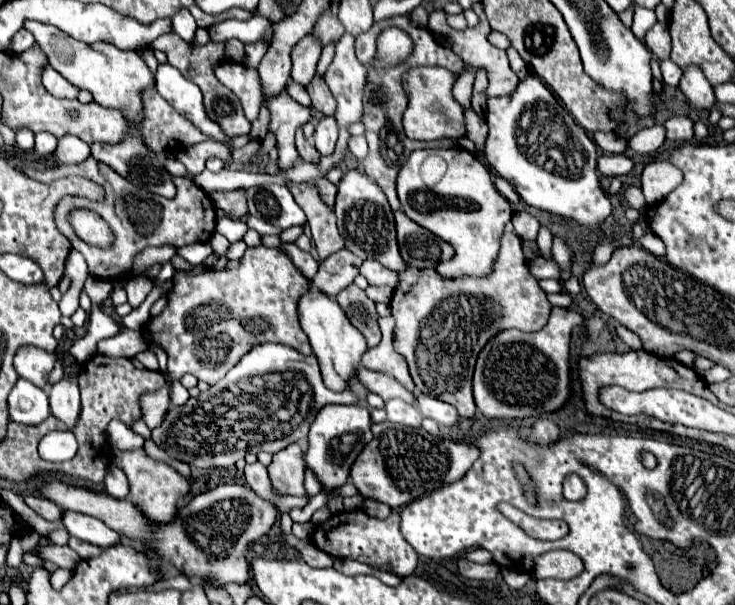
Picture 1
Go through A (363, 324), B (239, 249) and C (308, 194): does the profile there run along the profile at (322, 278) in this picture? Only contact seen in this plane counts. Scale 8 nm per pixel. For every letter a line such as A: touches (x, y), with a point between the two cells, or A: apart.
A: touches (343, 289)
B: apart
C: touches (333, 253)

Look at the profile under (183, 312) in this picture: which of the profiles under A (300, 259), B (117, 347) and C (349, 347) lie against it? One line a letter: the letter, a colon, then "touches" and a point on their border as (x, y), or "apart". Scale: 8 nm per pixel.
A: touches (294, 264)
B: touches (147, 336)
C: touches (300, 324)

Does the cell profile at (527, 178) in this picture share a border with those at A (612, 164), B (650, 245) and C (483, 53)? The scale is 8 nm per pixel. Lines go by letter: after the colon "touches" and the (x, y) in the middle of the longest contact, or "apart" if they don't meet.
A: touches (596, 166)
B: apart
C: touches (512, 91)

